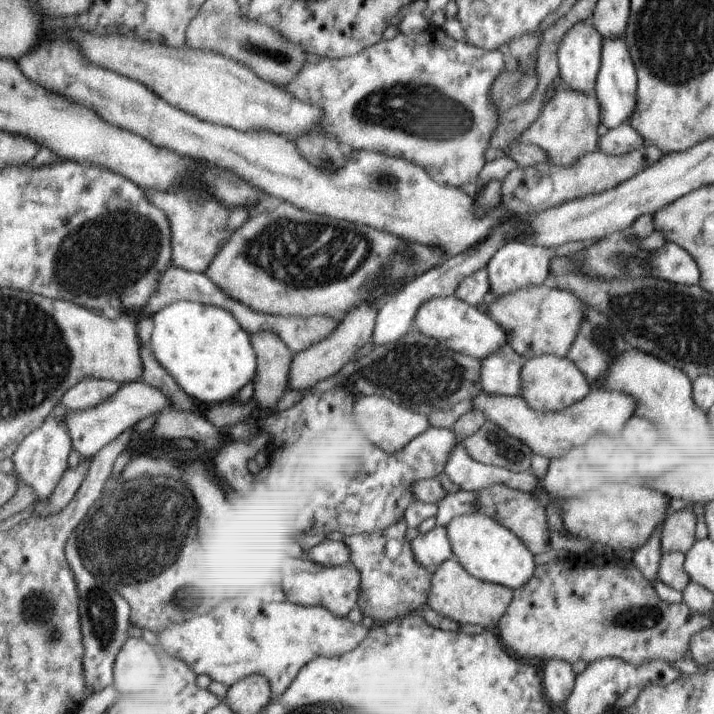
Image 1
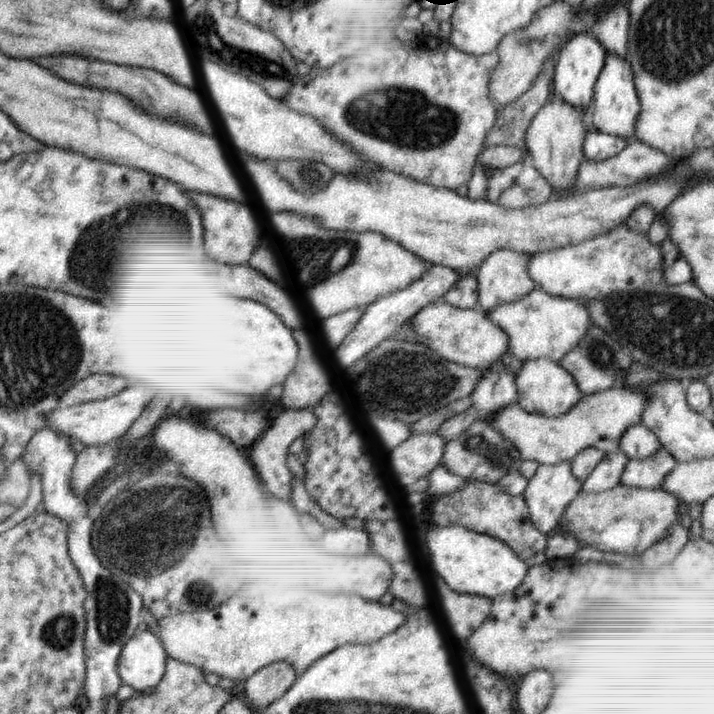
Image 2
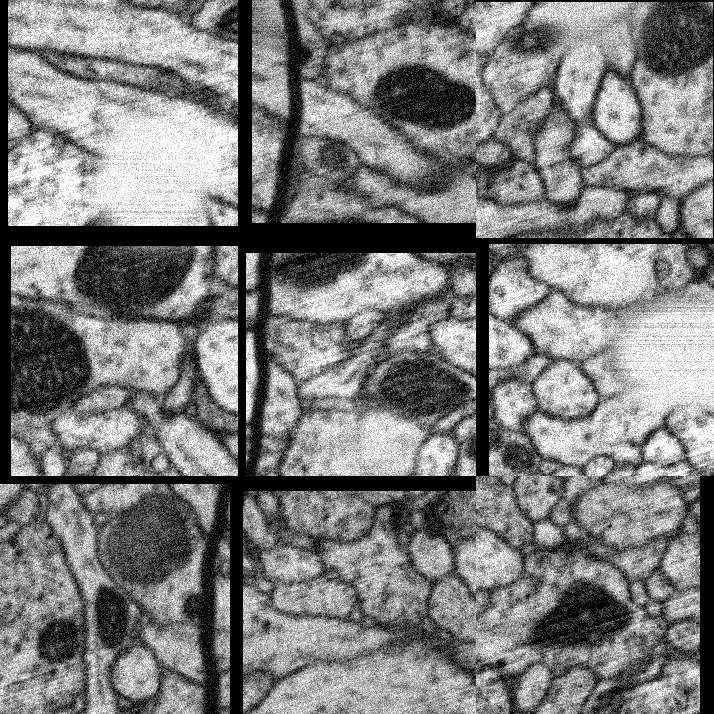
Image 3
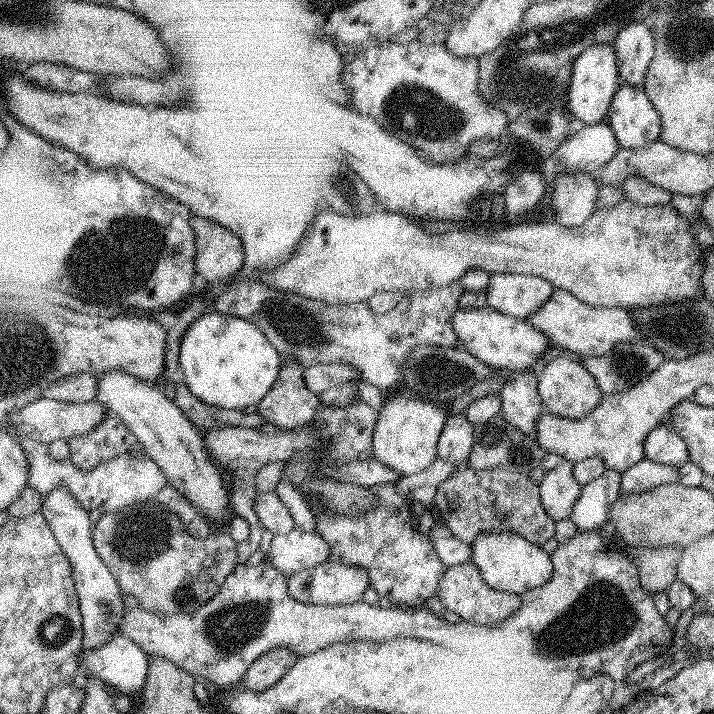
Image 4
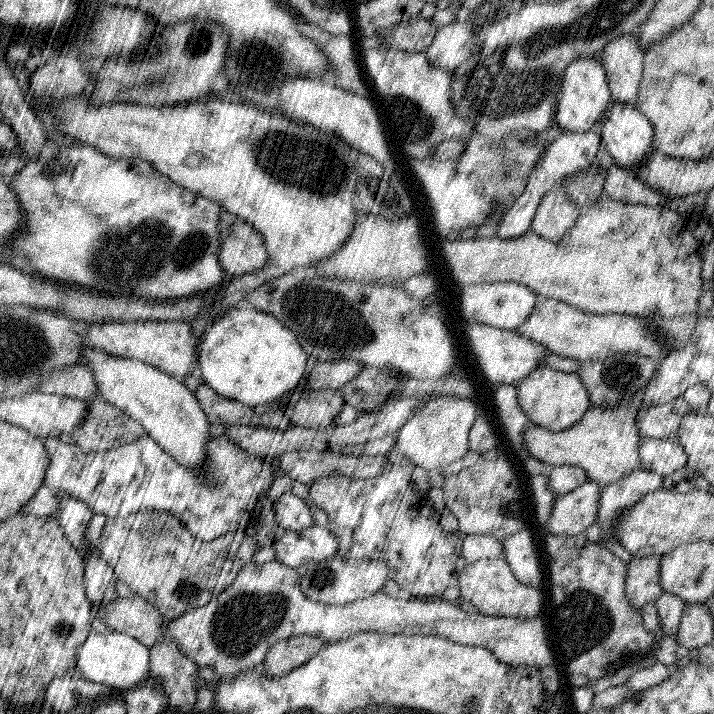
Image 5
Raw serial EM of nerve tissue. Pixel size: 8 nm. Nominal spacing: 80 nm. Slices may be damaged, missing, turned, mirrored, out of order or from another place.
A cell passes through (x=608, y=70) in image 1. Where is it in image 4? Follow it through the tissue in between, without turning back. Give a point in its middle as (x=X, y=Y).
(x=634, y=121)

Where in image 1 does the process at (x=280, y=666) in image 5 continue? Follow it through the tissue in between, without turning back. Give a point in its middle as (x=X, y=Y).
(x=248, y=699)

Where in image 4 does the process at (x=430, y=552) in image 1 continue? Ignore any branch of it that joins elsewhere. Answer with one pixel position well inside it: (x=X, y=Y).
(x=451, y=552)

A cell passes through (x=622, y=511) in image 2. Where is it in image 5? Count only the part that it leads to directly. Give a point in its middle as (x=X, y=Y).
(x=662, y=521)

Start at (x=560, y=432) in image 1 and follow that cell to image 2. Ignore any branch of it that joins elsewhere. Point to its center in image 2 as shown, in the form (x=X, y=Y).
(x=600, y=420)

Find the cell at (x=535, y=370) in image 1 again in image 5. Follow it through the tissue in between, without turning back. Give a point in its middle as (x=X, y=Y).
(x=557, y=400)

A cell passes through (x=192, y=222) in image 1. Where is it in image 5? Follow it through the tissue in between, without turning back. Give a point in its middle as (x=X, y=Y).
(x=245, y=253)

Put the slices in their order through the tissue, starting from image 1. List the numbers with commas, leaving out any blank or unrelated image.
1, 2, 3, 4, 5

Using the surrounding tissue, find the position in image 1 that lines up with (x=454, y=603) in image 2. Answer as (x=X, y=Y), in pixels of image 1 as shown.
(x=479, y=593)

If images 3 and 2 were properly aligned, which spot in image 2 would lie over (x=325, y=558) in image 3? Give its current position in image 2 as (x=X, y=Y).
(x=365, y=533)

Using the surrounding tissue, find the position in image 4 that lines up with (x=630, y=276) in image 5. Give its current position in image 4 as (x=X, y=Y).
(x=644, y=271)

